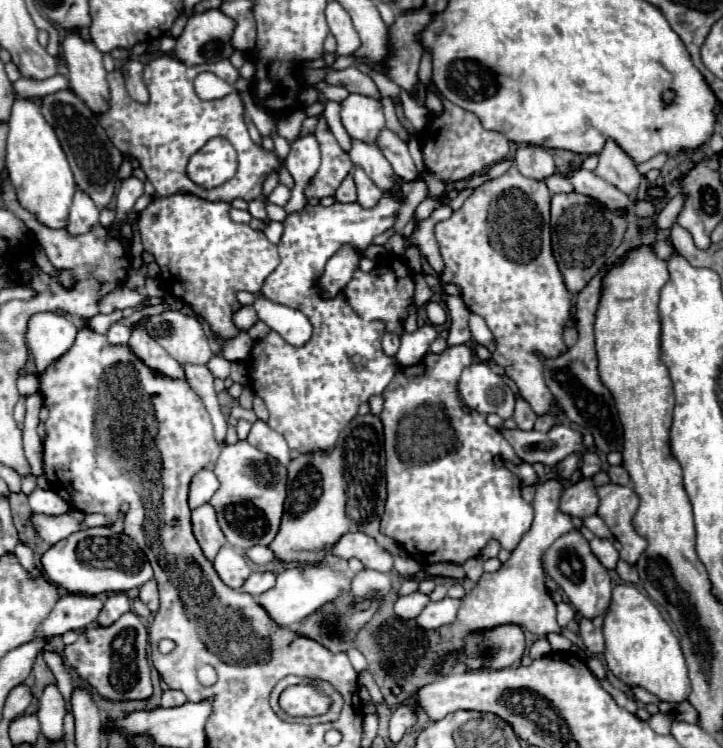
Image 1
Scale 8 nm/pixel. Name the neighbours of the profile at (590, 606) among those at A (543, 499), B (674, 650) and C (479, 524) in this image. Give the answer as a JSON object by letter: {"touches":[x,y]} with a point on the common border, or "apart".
{"A":{"touches":[549,545]},"B":{"touches":[609,599]},"C":"apart"}

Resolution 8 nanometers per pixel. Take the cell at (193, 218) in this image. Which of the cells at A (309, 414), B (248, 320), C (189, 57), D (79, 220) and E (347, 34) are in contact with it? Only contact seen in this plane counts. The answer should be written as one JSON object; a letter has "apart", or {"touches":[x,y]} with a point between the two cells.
{"A":{"touches":[272,270]},"B":{"touches":[234,322]},"C":"apart","D":"apart","E":"apart"}

